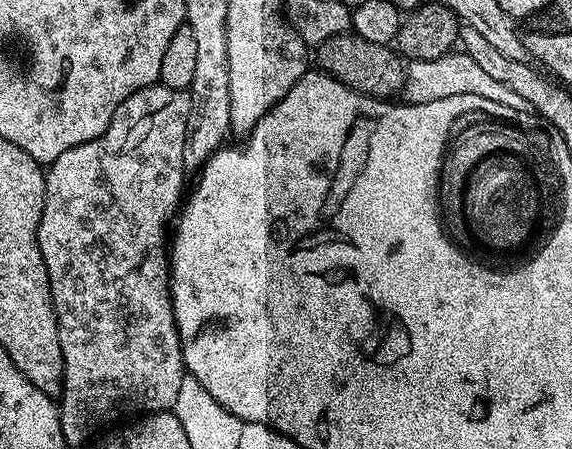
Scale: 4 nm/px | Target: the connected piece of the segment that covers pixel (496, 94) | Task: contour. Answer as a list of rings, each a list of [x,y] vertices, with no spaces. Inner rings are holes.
[[[451,51],[435,60],[411,60],[405,68],[406,82],[402,87],[408,103],[438,101],[455,95],[486,97],[486,101],[498,101],[498,105],[510,105],[510,109],[525,110],[526,104],[518,93],[513,93],[502,81],[490,77],[479,64],[465,51]]]

